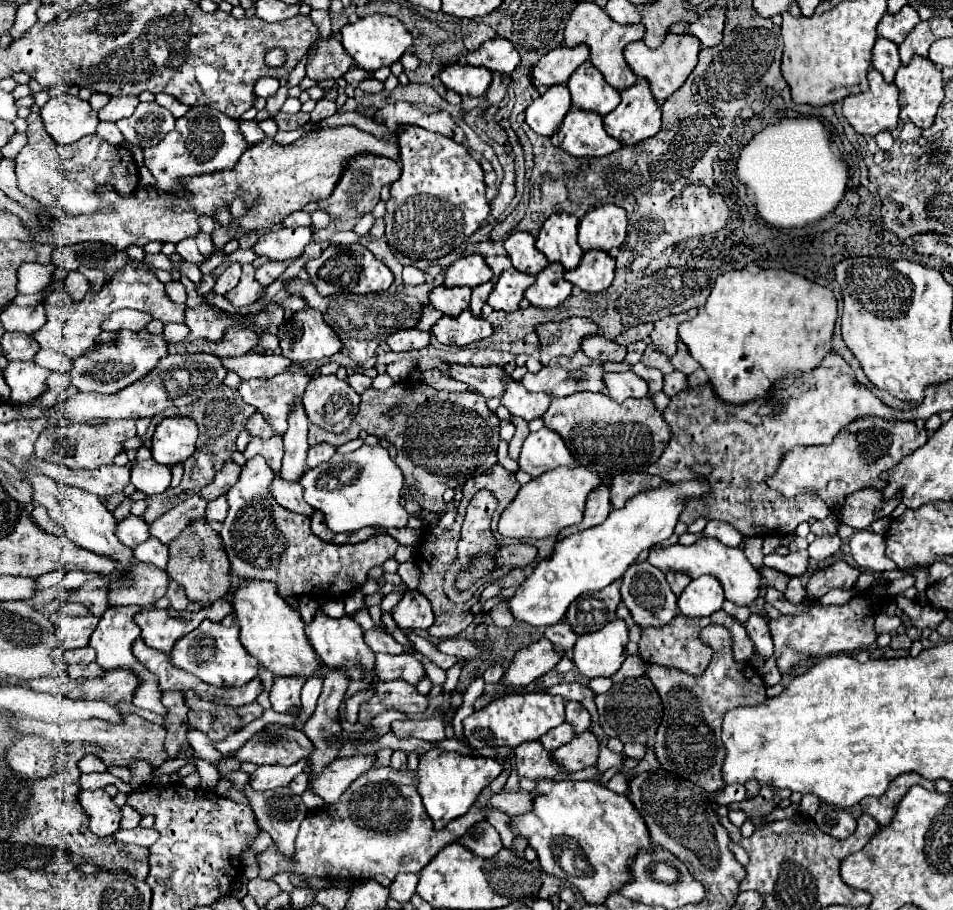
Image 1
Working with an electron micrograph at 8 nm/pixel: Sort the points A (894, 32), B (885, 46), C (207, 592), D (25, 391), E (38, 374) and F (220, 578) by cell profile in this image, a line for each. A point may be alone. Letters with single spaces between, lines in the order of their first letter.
A
B
C F
D E

